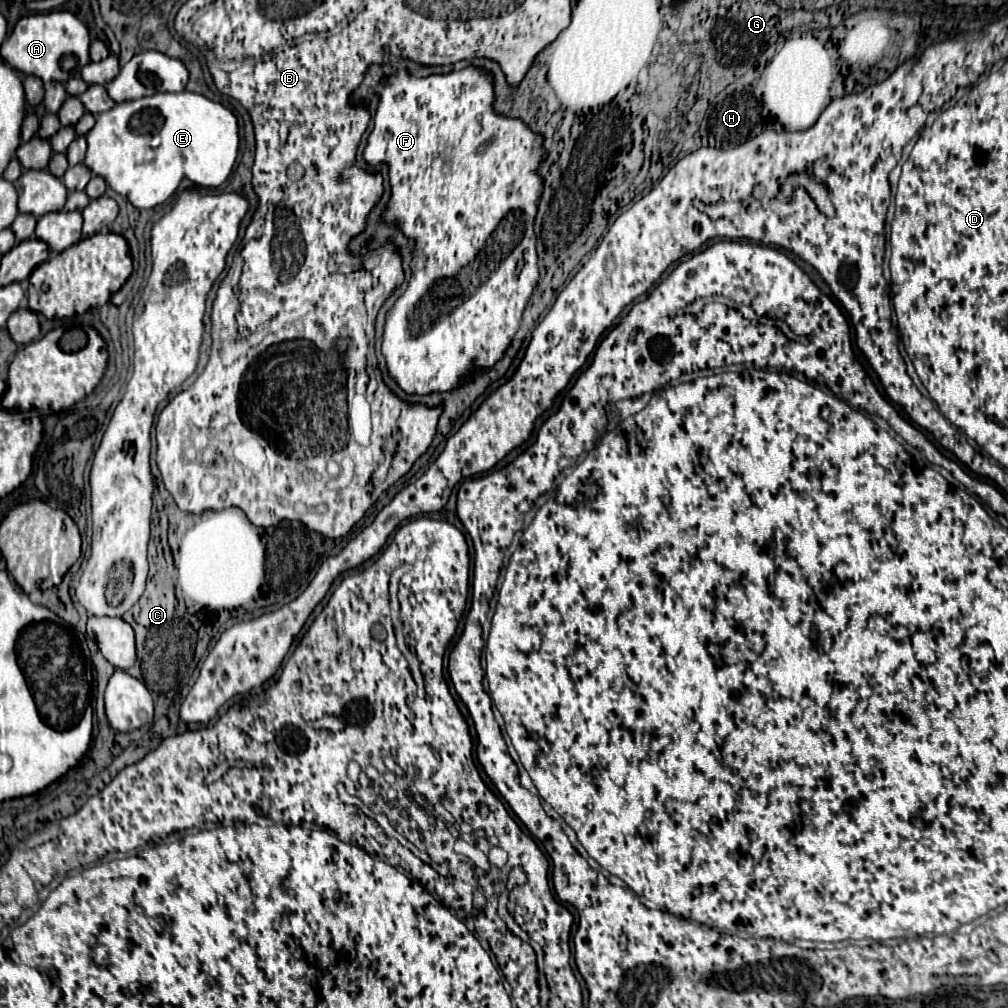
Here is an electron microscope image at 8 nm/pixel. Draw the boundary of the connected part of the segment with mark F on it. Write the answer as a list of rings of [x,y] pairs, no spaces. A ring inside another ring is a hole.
[[[467,66],[467,68],[461,68],[461,70],[453,70],[453,72],[449,72],[449,74],[431,74],[431,76],[425,76],[425,78],[413,78],[407,70],[401,70],[401,72],[397,72],[397,74],[391,74],[391,76],[385,76],[385,78],[381,78],[379,80],[379,86],[381,86],[381,92],[379,92],[379,104],[377,104],[377,110],[375,110],[375,116],[373,116],[373,130],[371,130],[371,134],[367,136],[367,146],[365,146],[365,150],[363,150],[363,158],[365,158],[365,162],[369,164],[369,166],[377,166],[377,164],[385,164],[387,168],[389,168],[389,186],[391,186],[391,198],[389,198],[389,204],[385,204],[385,208],[383,208],[383,212],[381,212],[381,218],[383,218],[383,222],[387,222],[387,224],[393,224],[393,222],[397,222],[397,228],[409,238],[409,240],[413,240],[413,244],[415,244],[415,248],[417,250],[421,250],[423,252],[423,258],[425,258],[425,262],[423,262],[423,268],[421,270],[413,270],[411,272],[411,276],[415,274],[415,282],[411,282],[409,280],[409,286],[405,288],[405,292],[395,300],[395,304],[387,310],[387,314],[385,314],[385,330],[383,330],[383,344],[381,344],[381,354],[383,354],[383,358],[385,358],[385,364],[387,364],[387,372],[389,372],[389,376],[399,384],[399,388],[401,390],[405,390],[405,394],[419,394],[419,396],[427,396],[427,394],[433,394],[433,392],[451,392],[451,390],[455,390],[455,388],[459,388],[461,384],[465,384],[465,382],[471,382],[473,380],[473,376],[475,376],[475,370],[477,370],[477,376],[483,372],[483,370],[491,370],[501,358],[503,358],[503,354],[507,352],[507,348],[509,348],[509,344],[511,344],[511,340],[513,340],[513,336],[517,334],[517,330],[519,330],[519,324],[521,324],[521,316],[523,316],[523,312],[525,312],[525,308],[527,308],[527,304],[529,304],[529,298],[531,298],[531,294],[533,294],[533,290],[535,290],[535,286],[537,286],[537,282],[539,282],[539,268],[537,268],[537,262],[539,262],[539,258],[537,258],[537,236],[535,236],[535,216],[537,216],[537,206],[539,206],[539,202],[541,202],[541,196],[543,196],[543,178],[539,176],[539,164],[541,164],[541,160],[545,160],[547,158],[547,152],[545,152],[545,148],[543,148],[543,142],[545,142],[545,138],[543,136],[539,136],[539,134],[535,134],[521,118],[509,118],[509,116],[503,116],[503,114],[499,114],[499,112],[495,112],[495,106],[493,106],[493,102],[495,102],[495,92],[493,92],[493,78],[485,72],[485,70],[481,70],[481,68],[477,68],[477,66]],[[439,154],[439,160],[443,160],[443,166],[439,168],[439,172],[431,172],[431,164],[436,165],[437,162],[433,163],[433,157],[437,158]]]

